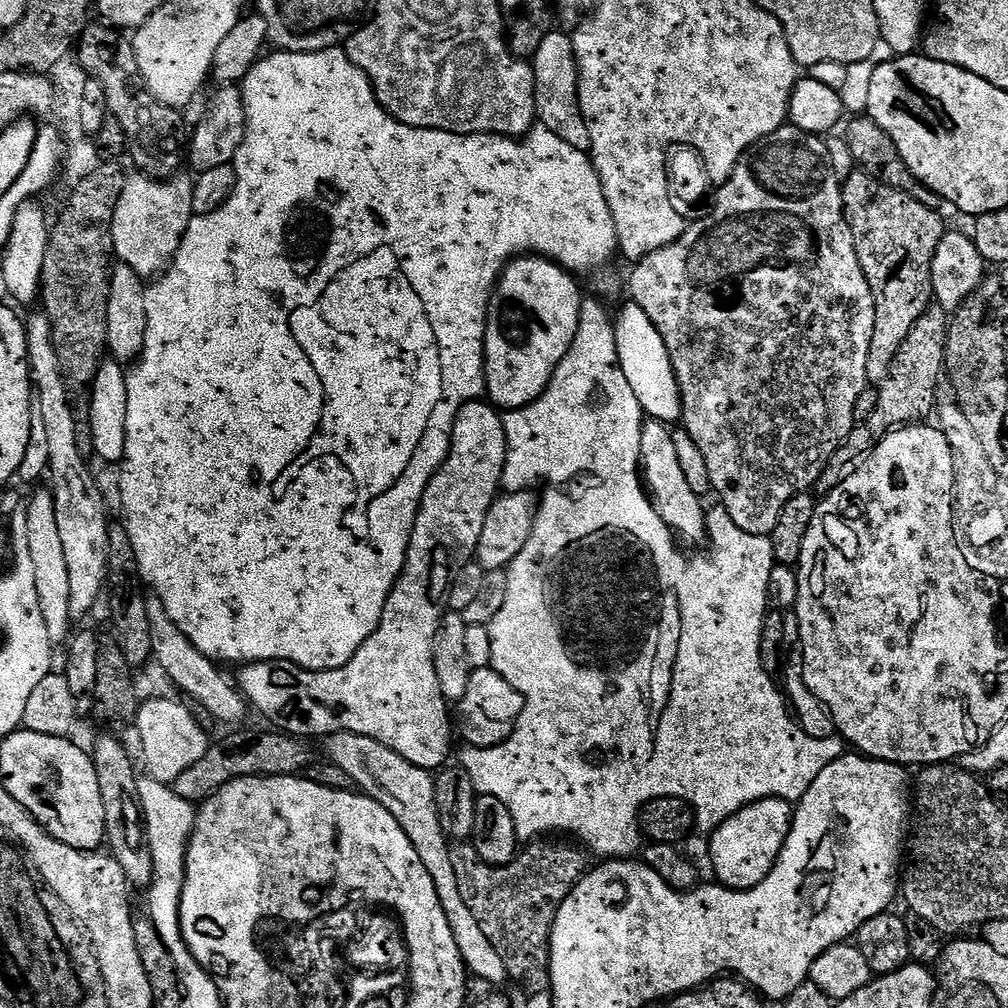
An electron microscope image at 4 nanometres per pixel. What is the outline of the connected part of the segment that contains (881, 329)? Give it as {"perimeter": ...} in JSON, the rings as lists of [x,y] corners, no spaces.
{"perimeter":[[[855,170],[842,184],[844,193],[844,217],[850,226],[850,234],[854,238],[854,246],[858,254],[858,262],[862,266],[862,274],[866,274],[866,282],[872,291],[876,303],[874,318],[874,334],[870,338],[870,354],[866,354],[866,374],[868,383],[878,386],[886,378],[890,370],[890,362],[894,362],[894,354],[906,342],[906,334],[922,318],[922,314],[933,303],[932,294],[932,259],[934,250],[938,250],[938,242],[942,242],[946,231],[946,222],[922,202],[914,202],[910,194],[902,194],[882,181],[867,176],[863,170]]]}

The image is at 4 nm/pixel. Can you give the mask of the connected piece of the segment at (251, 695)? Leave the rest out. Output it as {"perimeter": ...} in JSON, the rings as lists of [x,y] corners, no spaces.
{"perimeter":[[[483,399],[472,400],[462,406],[452,427],[448,456],[430,478],[422,494],[404,568],[392,588],[386,610],[382,610],[378,630],[374,630],[374,634],[362,642],[358,654],[354,654],[346,666],[329,672],[310,672],[285,660],[248,662],[241,667],[244,669],[240,672],[240,684],[238,680],[239,691],[255,711],[257,708],[272,723],[269,725],[297,738],[323,738],[331,732],[366,734],[366,738],[374,738],[382,742],[382,746],[390,746],[394,754],[402,754],[406,762],[414,762],[414,766],[419,768],[439,770],[449,763],[454,720],[448,717],[450,704],[438,690],[438,674],[434,674],[434,634],[446,611],[452,573],[475,557],[486,514],[502,488],[505,462],[506,430],[503,415]]]}

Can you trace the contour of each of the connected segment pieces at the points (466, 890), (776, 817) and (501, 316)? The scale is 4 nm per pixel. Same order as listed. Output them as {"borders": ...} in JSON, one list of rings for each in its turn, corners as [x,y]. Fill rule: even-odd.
{"borders":[[[[541,838],[529,843],[516,859],[501,868],[492,868],[489,864],[484,864],[482,858],[478,858],[478,850],[473,848],[471,843],[456,842],[452,844],[450,862],[454,864],[454,874],[458,876],[458,890],[462,890],[462,898],[466,898],[466,906],[470,906],[474,918],[478,918],[478,926],[482,926],[482,934],[486,934],[486,938],[490,938],[490,942],[494,942],[494,950],[498,950],[498,954],[502,954],[502,963],[508,971],[509,981],[512,982],[517,980],[520,984],[551,985],[552,949],[550,941],[554,918],[558,914],[562,902],[566,902],[570,890],[580,881],[581,875],[589,871],[590,868],[589,857],[575,843],[572,843],[573,845],[555,844],[552,840],[555,839]]],[[[767,796],[753,804],[747,804],[738,814],[726,818],[722,826],[711,833],[708,852],[712,855],[712,872],[725,888],[745,892],[758,886],[774,870],[776,859],[782,854],[782,846],[792,829],[794,808],[787,800]]],[[[517,256],[496,281],[484,331],[486,396],[497,409],[524,408],[548,389],[554,370],[578,334],[580,284],[573,273],[543,256]]]]}

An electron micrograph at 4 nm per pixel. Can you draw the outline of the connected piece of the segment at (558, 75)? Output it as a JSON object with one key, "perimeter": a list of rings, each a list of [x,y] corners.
{"perimeter":[[[549,30],[542,38],[536,55],[531,57],[534,74],[534,102],[536,103],[537,121],[550,134],[558,134],[562,142],[570,142],[578,150],[588,152],[591,149],[590,130],[584,121],[578,98],[578,66],[569,33],[563,30]]]}

